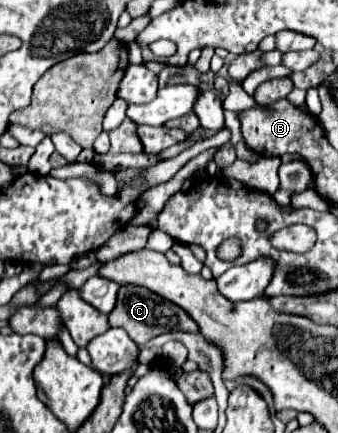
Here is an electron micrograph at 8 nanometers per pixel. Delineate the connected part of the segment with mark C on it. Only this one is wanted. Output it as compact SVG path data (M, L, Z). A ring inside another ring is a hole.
M133 284L119 286L117 304L115 304L113 312L109 314L109 324L113 328L123 328L137 346L143 346L151 338L155 338L159 334L165 334L165 332L171 332L175 328L177 330L187 330L187 332L197 332L199 330L197 324L177 304L173 304L167 298L151 292L149 288L133 286Z

